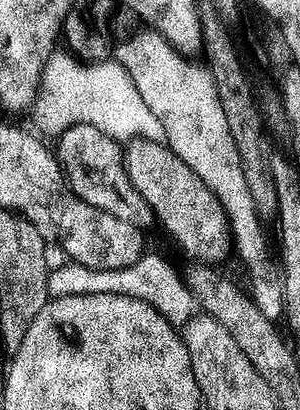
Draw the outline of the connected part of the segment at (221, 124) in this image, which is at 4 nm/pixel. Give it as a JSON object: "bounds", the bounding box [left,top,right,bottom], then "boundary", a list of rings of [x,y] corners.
{"bounds":[113,28,265,266],"boundary":[[[150,28],[140,29],[131,39],[120,41],[113,50],[114,61],[120,62],[129,72],[133,84],[137,84],[137,92],[141,92],[141,100],[149,104],[153,116],[161,120],[165,130],[165,145],[172,150],[217,196],[217,200],[225,208],[227,222],[231,225],[231,237],[234,249],[249,265],[255,266],[262,260],[265,254],[264,227],[255,215],[253,199],[249,196],[248,185],[241,172],[241,160],[238,159],[237,148],[234,146],[232,133],[229,132],[228,123],[225,120],[225,111],[221,108],[221,100],[217,100],[217,88],[213,84],[211,71],[202,65],[190,66],[188,59],[179,51],[172,48],[169,40],[165,40],[163,34]]]}

